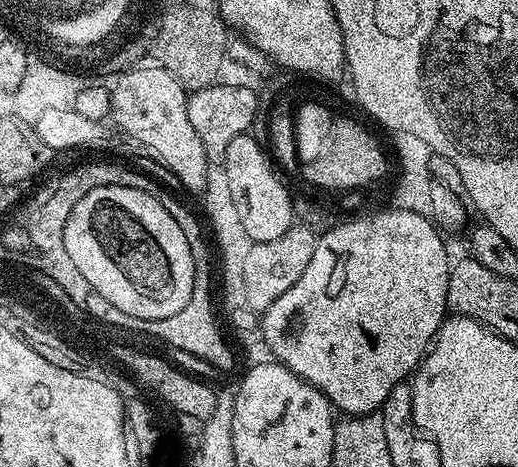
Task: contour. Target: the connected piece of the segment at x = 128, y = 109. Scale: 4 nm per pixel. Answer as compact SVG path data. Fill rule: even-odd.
M156 64L150 66L135 66L116 77L116 84L112 85L110 94L112 96L112 108L110 119L116 126L131 136L141 145L149 148L158 160L189 190L202 193L206 186L211 163L206 158L203 142L196 135L191 120L187 117L186 100L188 93L184 86L169 72Z

